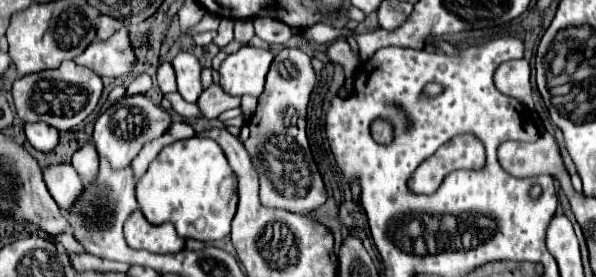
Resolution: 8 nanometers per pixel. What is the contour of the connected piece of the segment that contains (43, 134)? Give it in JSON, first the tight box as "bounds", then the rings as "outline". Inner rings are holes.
{"bounds":[25,121,59,153],"outline":[[[41,121],[39,123],[27,123],[25,125],[25,135],[27,135],[27,141],[43,153],[53,151],[57,141],[59,141],[59,131],[53,129],[51,125],[41,123]]]}

